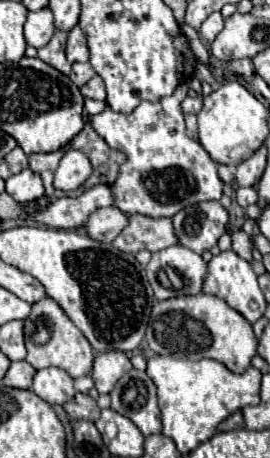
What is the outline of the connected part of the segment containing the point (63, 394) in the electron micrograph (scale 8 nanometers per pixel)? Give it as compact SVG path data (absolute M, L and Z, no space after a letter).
M58 367L40 369L34 375L32 391L50 405L64 405L68 399L76 395L76 389L72 387L72 377Z

